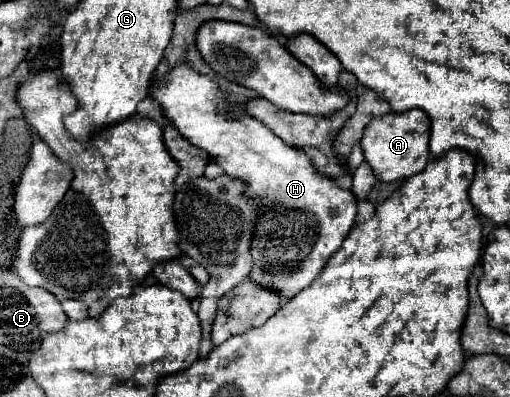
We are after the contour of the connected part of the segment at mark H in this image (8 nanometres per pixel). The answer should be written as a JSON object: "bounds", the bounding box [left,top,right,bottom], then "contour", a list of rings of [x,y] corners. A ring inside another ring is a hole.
{"bounds":[153,65,357,299],"contour":[[[181,65],[179,69],[171,69],[165,79],[169,81],[169,85],[165,89],[153,91],[153,97],[163,107],[165,117],[183,133],[183,137],[187,137],[187,141],[207,151],[225,169],[229,177],[239,177],[247,181],[251,197],[267,197],[263,217],[255,227],[255,241],[251,243],[255,265],[249,277],[253,281],[259,281],[259,285],[279,289],[287,299],[297,295],[321,273],[329,257],[341,247],[343,239],[351,231],[353,221],[357,217],[357,201],[353,193],[349,189],[341,189],[333,179],[319,175],[303,151],[285,145],[275,133],[271,133],[271,129],[243,113],[239,105],[227,101],[227,95],[209,77],[203,77],[191,67]]]}

